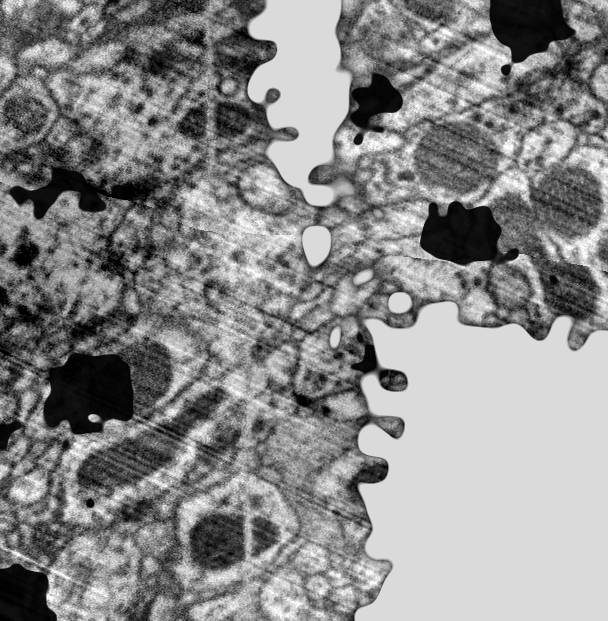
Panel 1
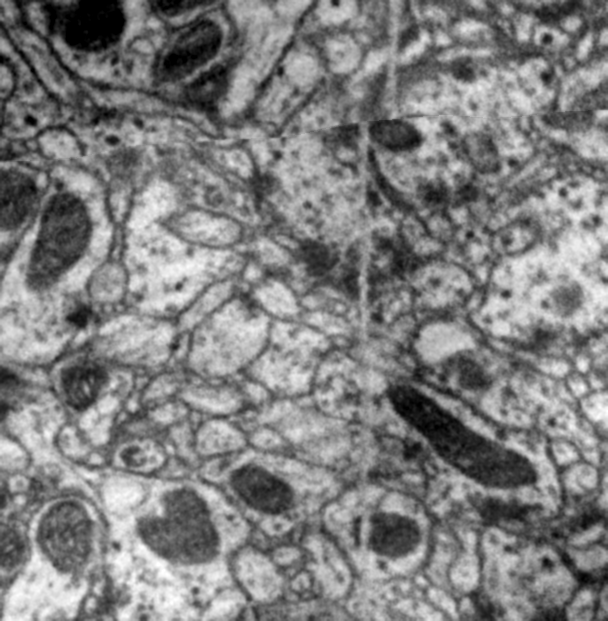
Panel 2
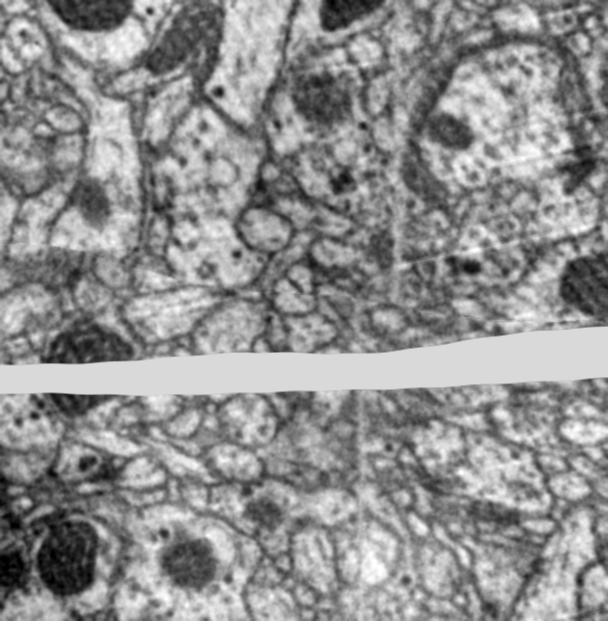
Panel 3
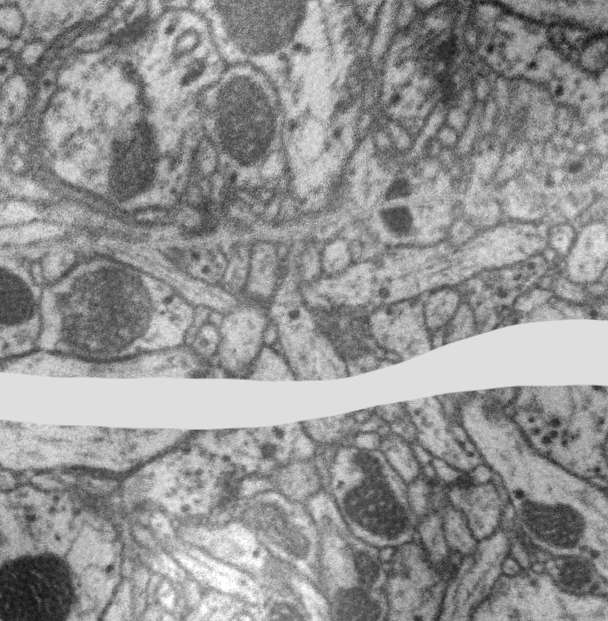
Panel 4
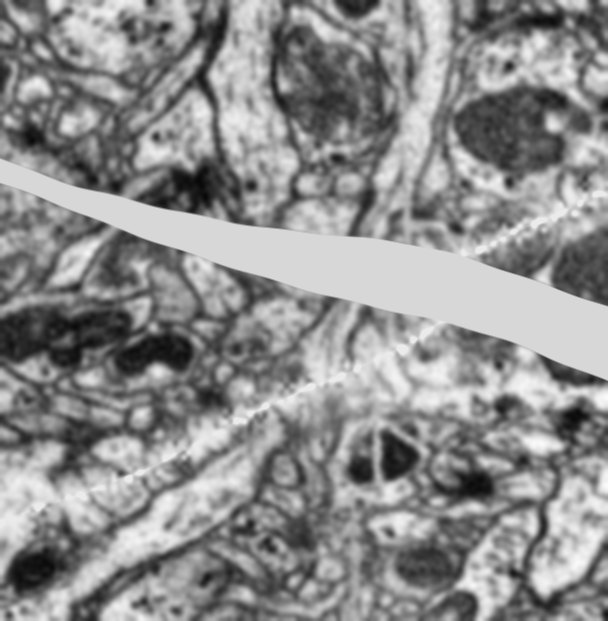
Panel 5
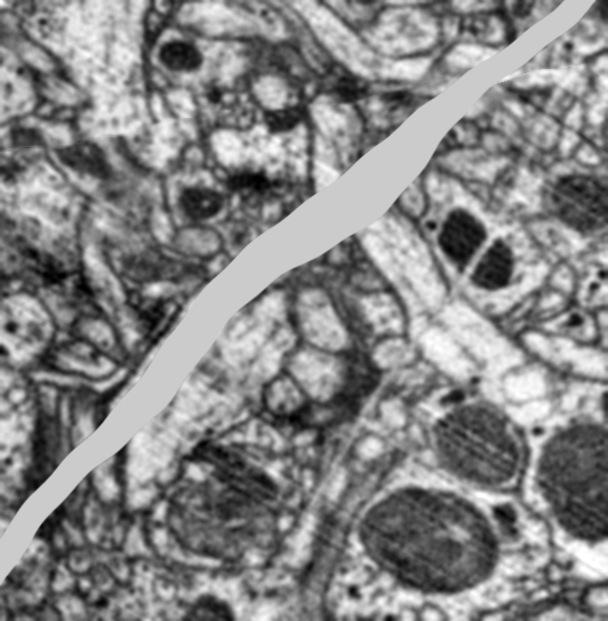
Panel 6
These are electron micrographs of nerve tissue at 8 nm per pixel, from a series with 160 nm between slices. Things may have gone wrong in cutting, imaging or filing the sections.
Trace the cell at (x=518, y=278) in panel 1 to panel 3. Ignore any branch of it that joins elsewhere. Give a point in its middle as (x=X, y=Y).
(x=110, y=266)

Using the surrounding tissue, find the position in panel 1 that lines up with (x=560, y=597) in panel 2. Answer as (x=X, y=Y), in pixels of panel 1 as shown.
(x=51, y=600)

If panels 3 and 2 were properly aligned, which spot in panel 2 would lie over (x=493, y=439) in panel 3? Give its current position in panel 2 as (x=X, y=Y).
(x=496, y=421)

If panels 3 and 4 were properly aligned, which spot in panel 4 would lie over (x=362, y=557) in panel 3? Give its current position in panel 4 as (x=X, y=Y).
(x=525, y=189)

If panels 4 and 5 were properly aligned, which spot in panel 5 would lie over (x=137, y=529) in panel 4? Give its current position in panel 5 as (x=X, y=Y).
(x=146, y=90)

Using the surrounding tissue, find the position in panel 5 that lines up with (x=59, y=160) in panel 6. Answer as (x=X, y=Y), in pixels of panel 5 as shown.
(x=29, y=306)

